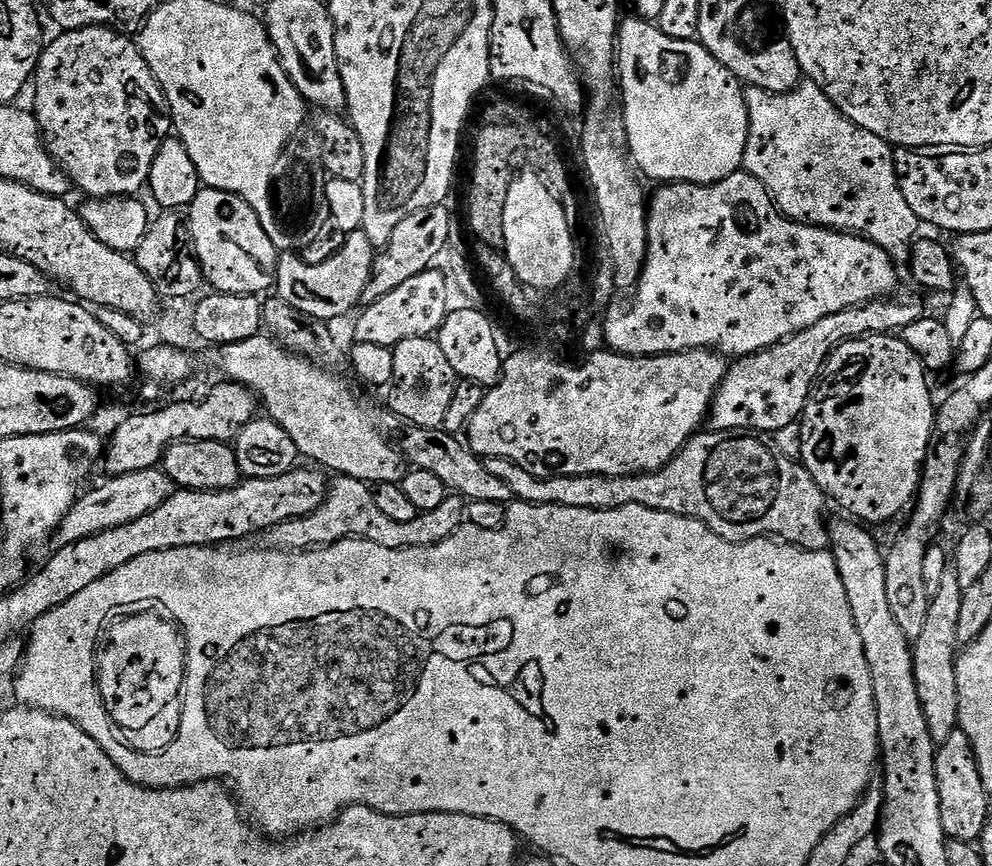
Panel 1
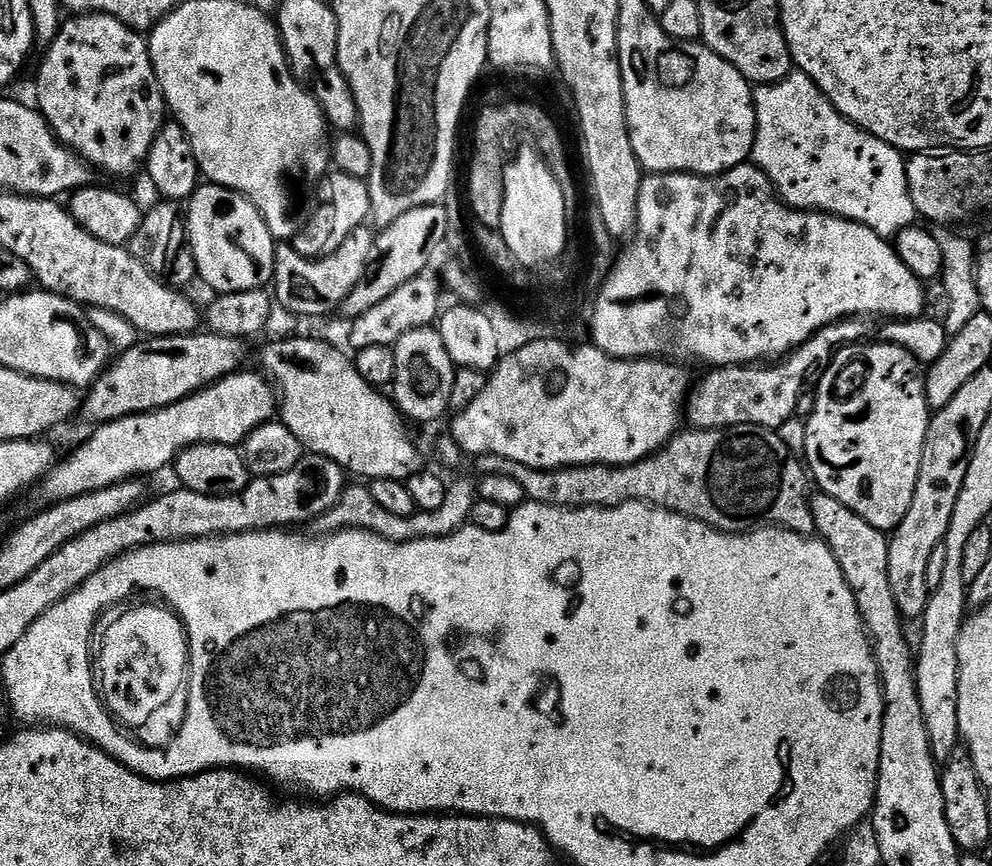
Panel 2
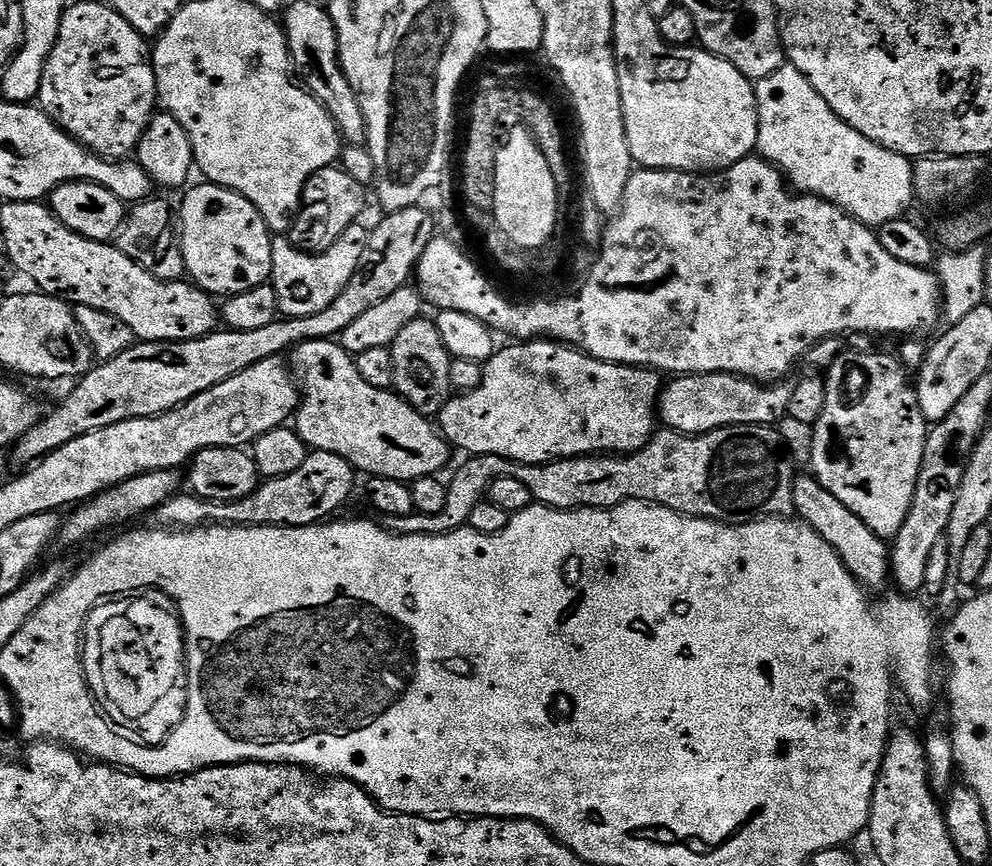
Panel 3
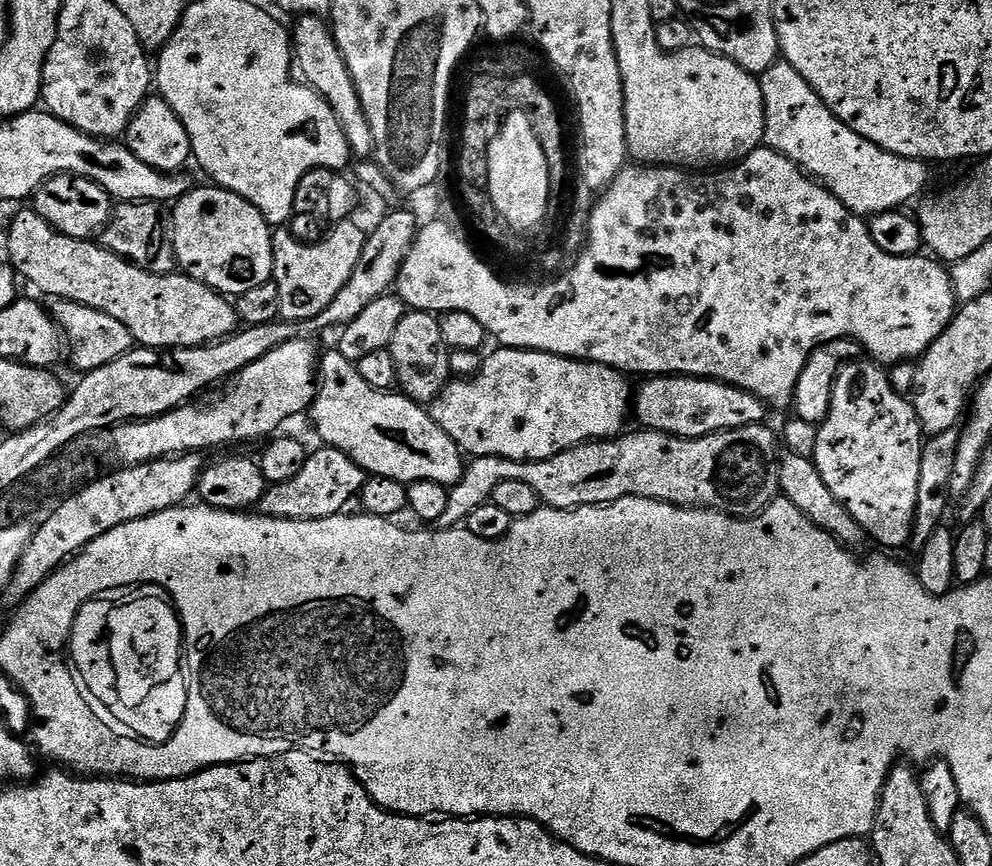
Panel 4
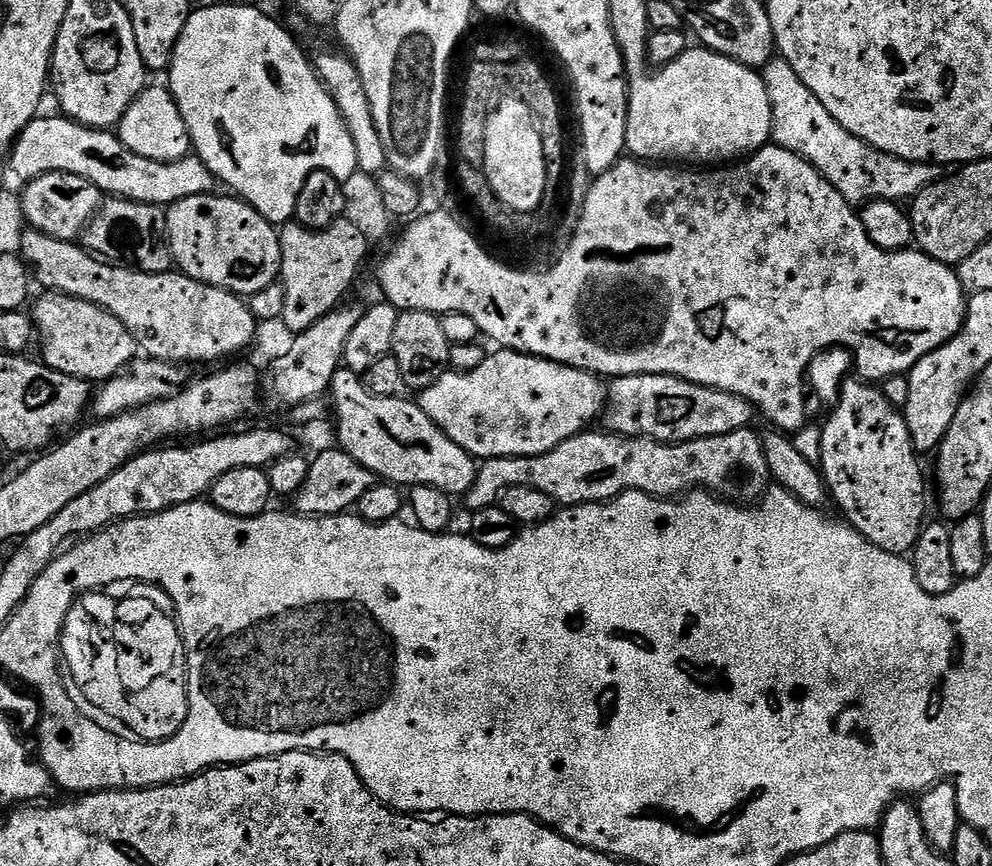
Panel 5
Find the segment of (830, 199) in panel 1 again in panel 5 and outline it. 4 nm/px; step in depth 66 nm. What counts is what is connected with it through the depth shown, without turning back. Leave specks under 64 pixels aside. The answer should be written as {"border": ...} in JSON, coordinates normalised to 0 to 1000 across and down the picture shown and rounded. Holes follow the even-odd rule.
{"border":[[[779,67],[770,75],[768,87],[778,124],[777,165],[820,189],[855,236],[870,238],[879,231],[915,233],[930,217],[936,217],[949,207],[949,191],[939,187],[926,189],[898,180],[857,155],[857,150],[853,150],[853,145],[849,145],[845,136],[841,136],[825,113],[821,113],[821,104],[800,85],[800,76],[796,76],[796,72]]]}

